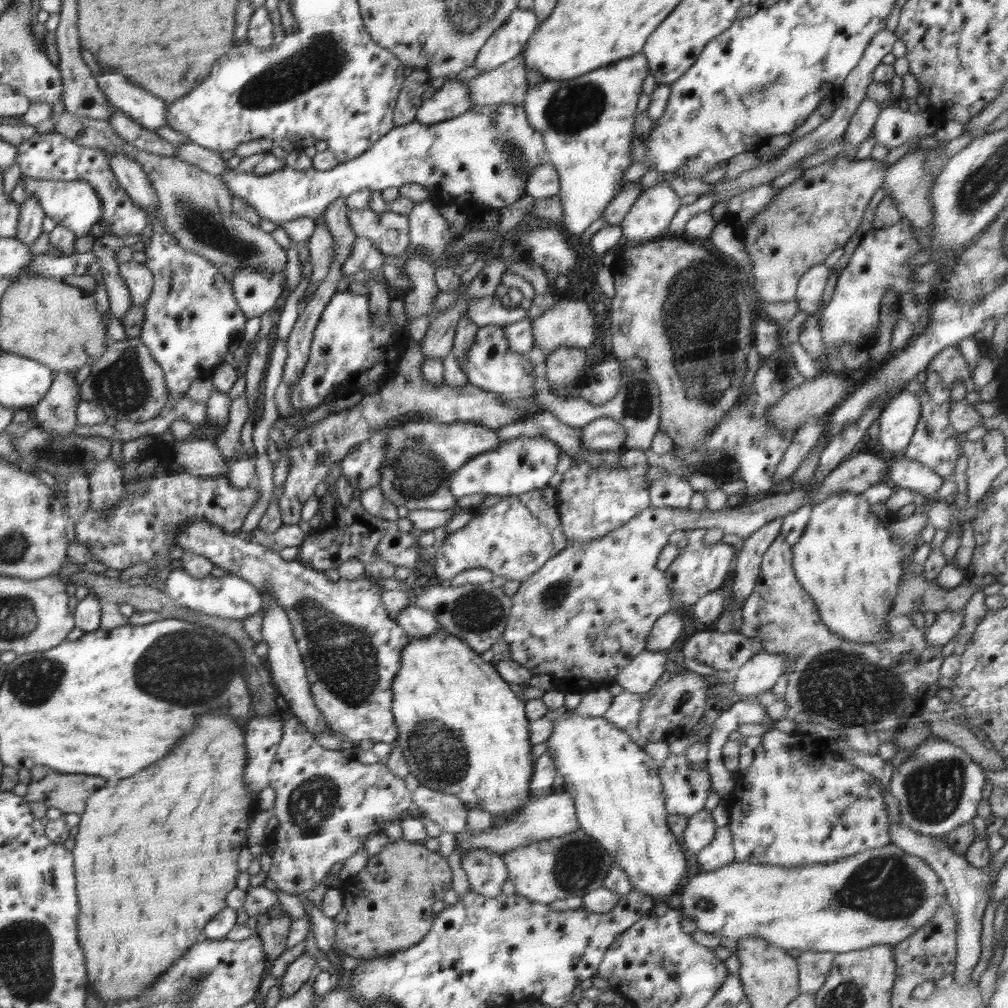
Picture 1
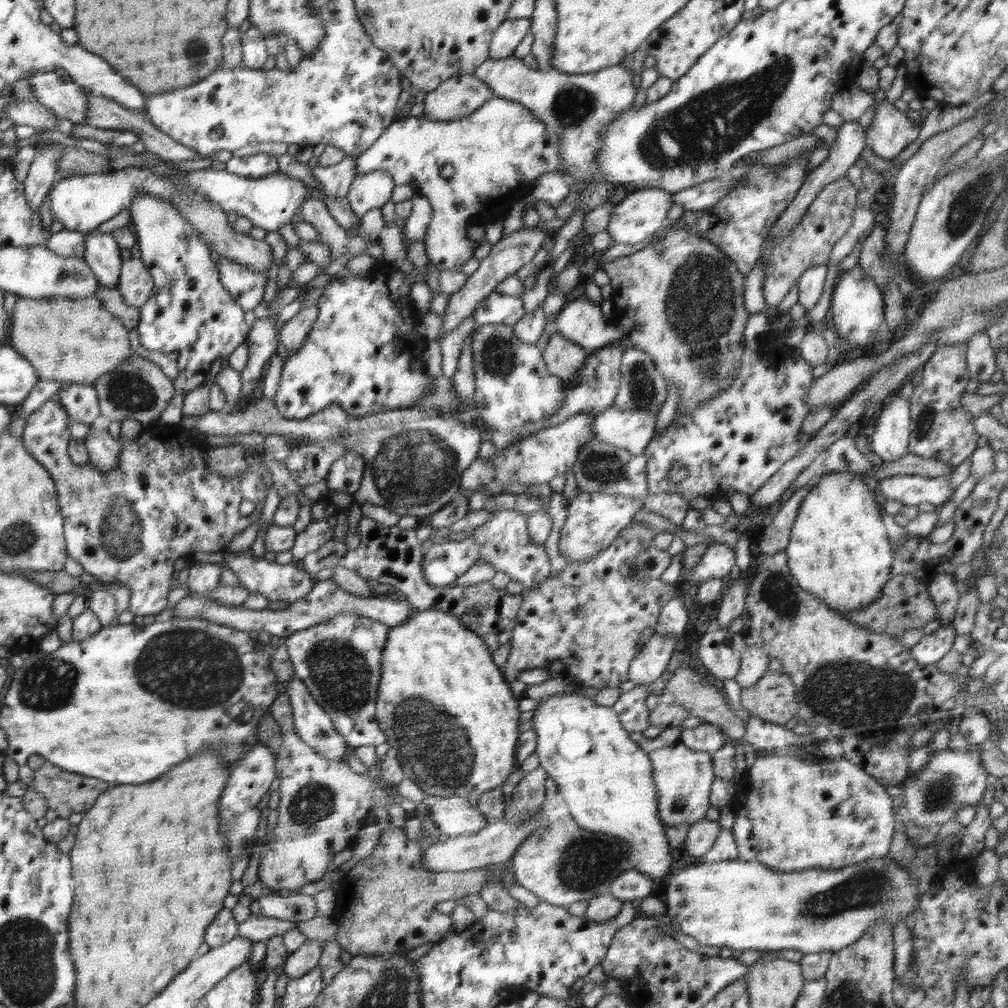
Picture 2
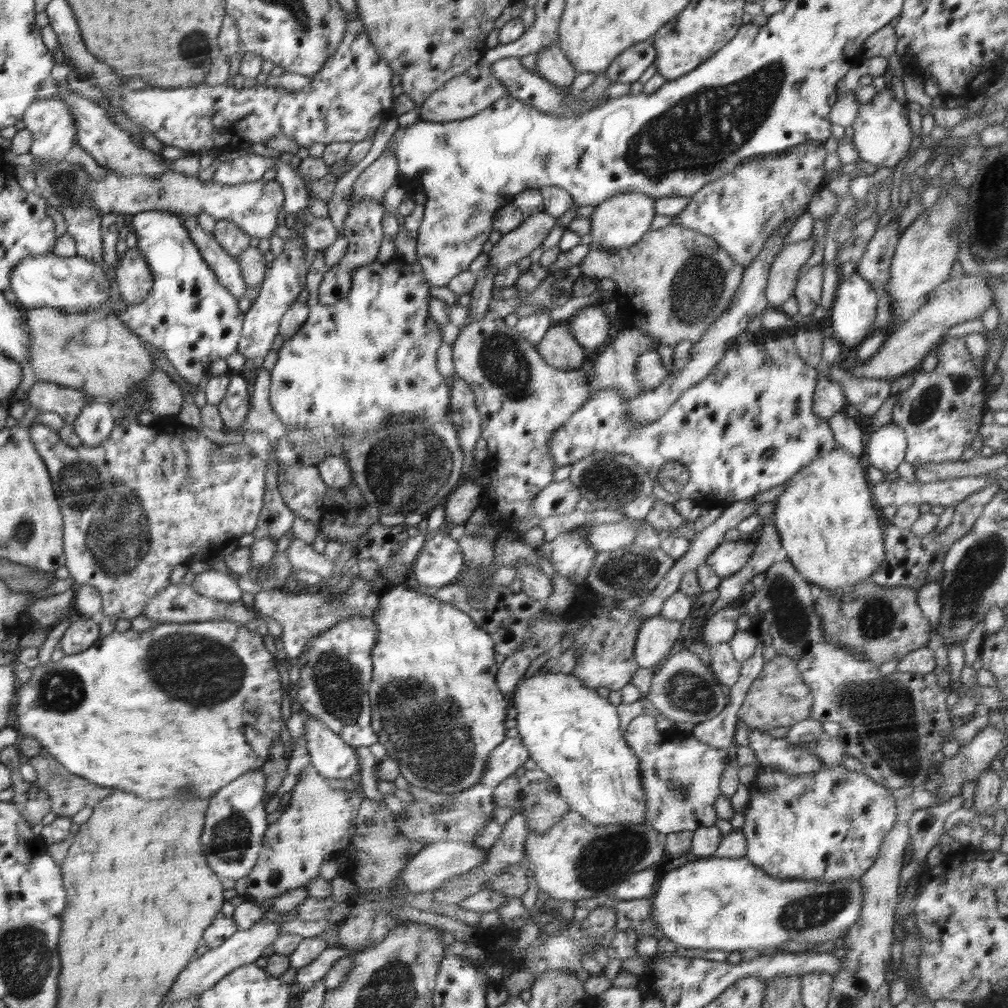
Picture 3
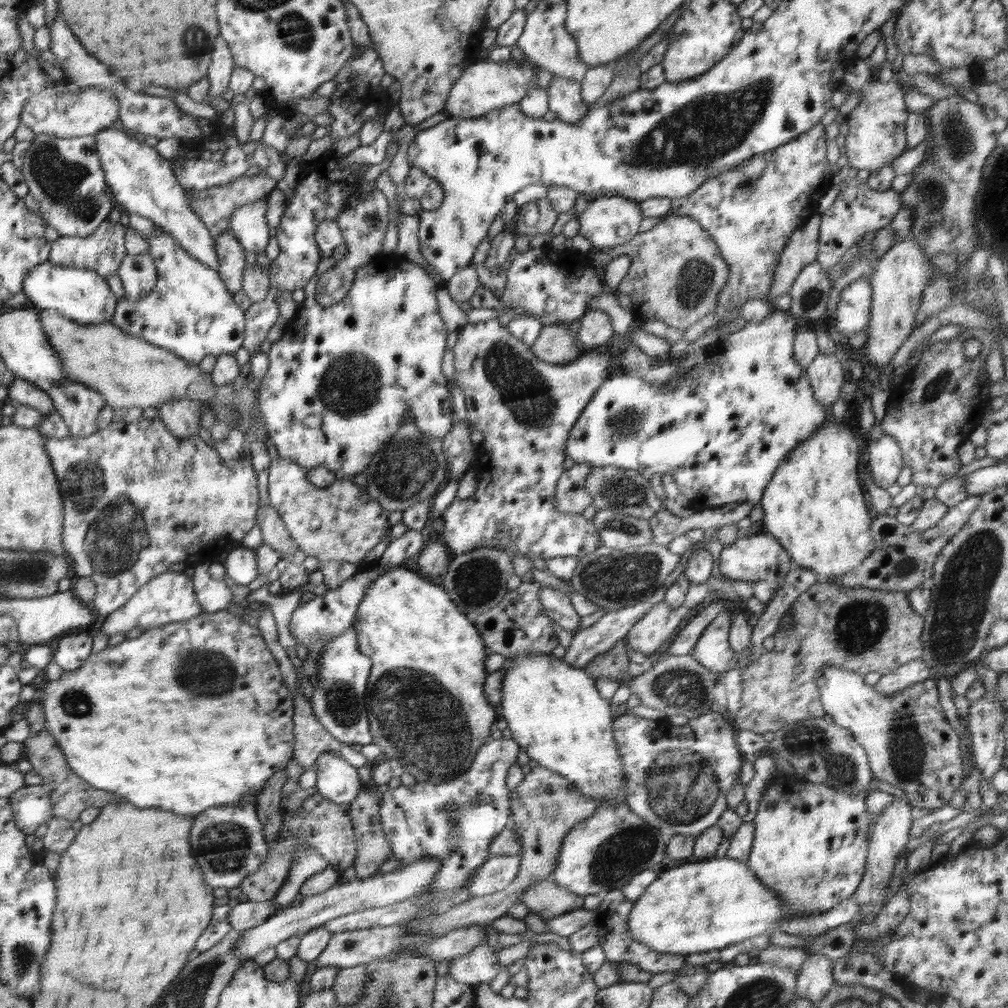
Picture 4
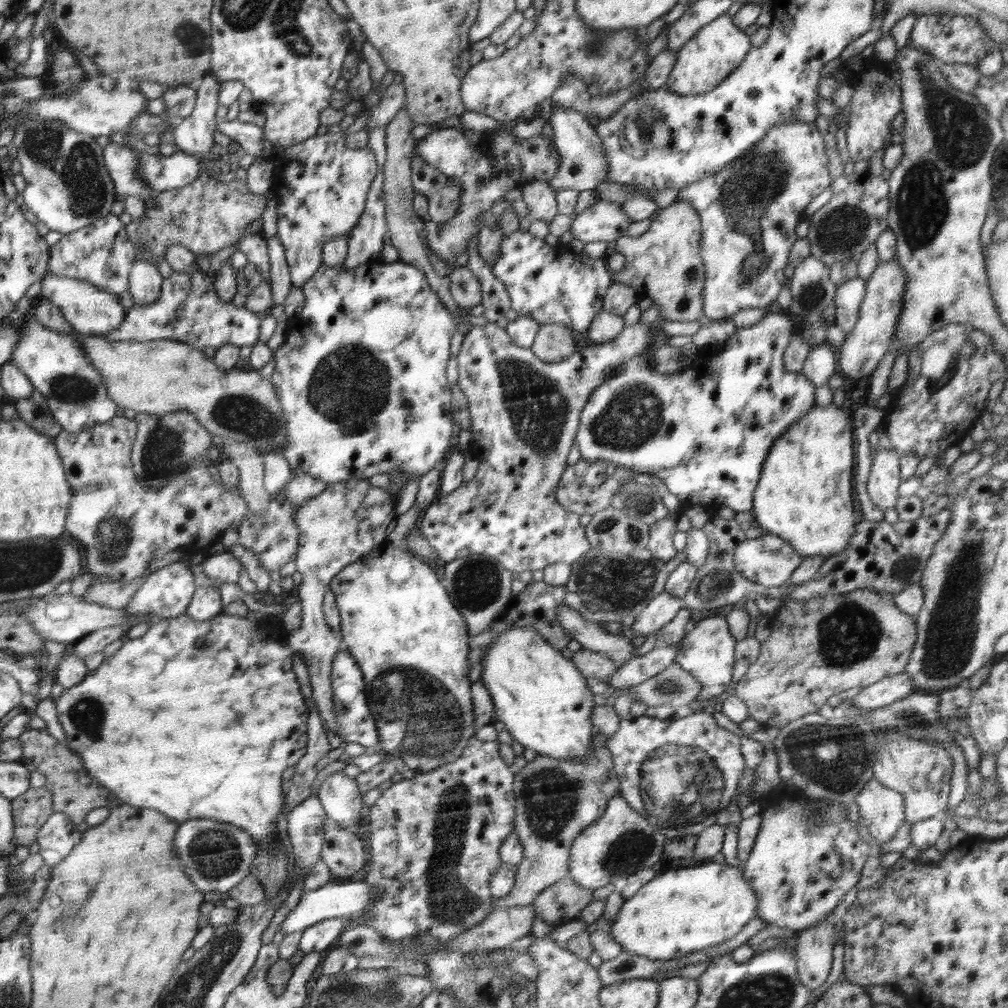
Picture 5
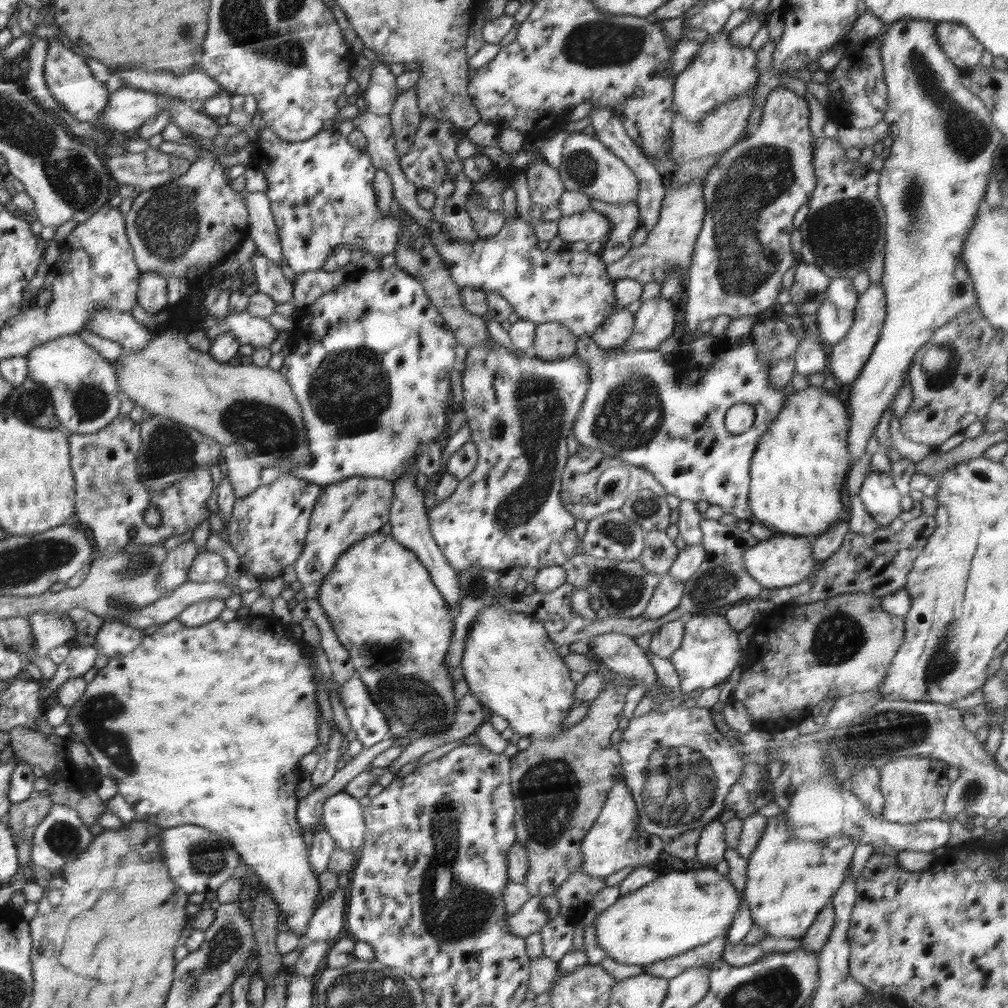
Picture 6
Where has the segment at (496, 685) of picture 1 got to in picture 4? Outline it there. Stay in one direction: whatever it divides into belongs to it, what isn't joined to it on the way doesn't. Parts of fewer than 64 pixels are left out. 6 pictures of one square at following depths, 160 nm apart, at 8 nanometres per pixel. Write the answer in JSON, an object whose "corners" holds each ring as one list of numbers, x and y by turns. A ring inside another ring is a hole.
{"corners":[[396,566,388,572,382,572,374,579,365,590,362,602,356,609,354,622,351,627,356,631,358,650,371,658,372,668,366,685,365,706,369,718,370,732,373,743,381,747,381,759,392,760,396,758,408,774,412,774,418,783,439,783,453,779,470,768,478,749,491,738,491,728,500,719,496,714,496,707,492,707,484,694,484,681,488,674,484,667,484,661,488,655,485,651,484,641,474,623,467,619,467,615,460,612,450,597,447,590,433,579,421,578,422,573,414,572,404,566]]}

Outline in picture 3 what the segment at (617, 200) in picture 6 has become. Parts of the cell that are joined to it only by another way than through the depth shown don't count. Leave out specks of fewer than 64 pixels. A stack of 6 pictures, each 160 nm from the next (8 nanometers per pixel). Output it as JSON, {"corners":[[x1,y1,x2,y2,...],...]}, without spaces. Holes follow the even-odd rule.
{"corners":[[551,44,537,53,538,72,554,87,570,89,577,72,566,58,565,52,556,44]]}

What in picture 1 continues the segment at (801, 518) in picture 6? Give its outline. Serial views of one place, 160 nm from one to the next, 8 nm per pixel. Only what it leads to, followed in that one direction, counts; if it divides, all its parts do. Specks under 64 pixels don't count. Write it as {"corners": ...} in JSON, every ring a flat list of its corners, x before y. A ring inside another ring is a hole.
{"corners":[[832,494,812,508,806,530,791,546,792,569,802,588,813,598,821,621,837,635,849,641,879,643,889,639,886,619,890,616,898,585,902,581,902,548,895,544,890,530,870,510,870,504,860,494]]}

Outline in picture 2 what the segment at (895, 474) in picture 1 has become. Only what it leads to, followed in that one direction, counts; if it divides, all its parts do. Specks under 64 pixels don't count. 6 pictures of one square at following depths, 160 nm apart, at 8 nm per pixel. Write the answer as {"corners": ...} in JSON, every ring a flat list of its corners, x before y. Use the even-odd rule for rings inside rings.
{"corners":[[895,475,878,482,880,501,897,500,902,505,918,507,922,503,944,506,952,490,948,478,922,475]]}

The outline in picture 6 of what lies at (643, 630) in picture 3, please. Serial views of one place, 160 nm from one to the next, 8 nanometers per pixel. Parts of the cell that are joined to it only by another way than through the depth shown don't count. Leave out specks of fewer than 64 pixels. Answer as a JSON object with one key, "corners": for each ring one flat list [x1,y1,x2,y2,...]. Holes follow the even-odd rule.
{"corners":[[668,573,662,575,662,580,655,588,643,616,647,619,657,619,676,608,676,605,680,604,684,585,684,581,677,580]]}

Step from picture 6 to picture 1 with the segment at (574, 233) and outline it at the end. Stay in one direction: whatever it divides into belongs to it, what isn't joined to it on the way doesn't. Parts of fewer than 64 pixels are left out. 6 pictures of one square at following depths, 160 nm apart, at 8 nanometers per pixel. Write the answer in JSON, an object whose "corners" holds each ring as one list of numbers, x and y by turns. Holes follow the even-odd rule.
{"corners":[[666,181,642,191,620,222,623,241,643,243,664,237,680,206,681,198]]}

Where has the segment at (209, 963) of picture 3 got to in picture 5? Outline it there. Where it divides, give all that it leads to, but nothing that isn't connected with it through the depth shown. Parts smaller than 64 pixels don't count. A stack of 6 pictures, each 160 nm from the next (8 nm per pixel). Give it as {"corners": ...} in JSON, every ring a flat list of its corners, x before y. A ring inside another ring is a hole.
{"corners":[[341,879,330,880,316,890,303,893,298,905,286,916,280,924,280,934,292,934,292,932,304,932,306,928,328,920,328,918,346,919,352,914,363,912,364,908,369,908,372,901,377,897,377,888,366,884,363,880,349,881]]}

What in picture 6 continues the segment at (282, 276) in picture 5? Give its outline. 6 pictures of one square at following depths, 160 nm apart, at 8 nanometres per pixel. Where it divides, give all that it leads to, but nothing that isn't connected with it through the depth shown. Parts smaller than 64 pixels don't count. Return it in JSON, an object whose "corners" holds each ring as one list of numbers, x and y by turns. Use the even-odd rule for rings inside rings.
{"corners":[[262,191,249,192,246,200,249,204,250,227,252,227,250,235,256,249,279,265,283,254,276,220,274,220,266,193]]}

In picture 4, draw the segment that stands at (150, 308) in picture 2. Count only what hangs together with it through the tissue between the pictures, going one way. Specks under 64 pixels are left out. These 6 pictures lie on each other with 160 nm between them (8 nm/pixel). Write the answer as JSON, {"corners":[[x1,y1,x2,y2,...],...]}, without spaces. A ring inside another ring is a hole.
{"corners":[[157,226,150,237,149,254,157,267,159,279,156,286,144,298,137,301,118,301,117,314,113,315,112,324,132,336,142,337,160,348,168,349,191,365,208,354,226,354,236,352,243,346,245,339,246,312,233,300,225,281,217,270,206,266,197,258,190,256,178,246,172,235],[205,316,214,320,204,334,196,331,196,323]]}

